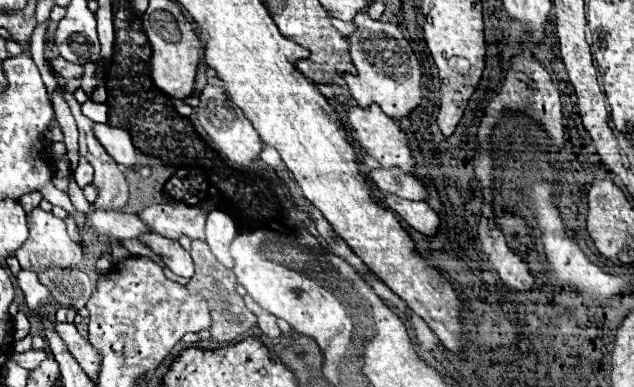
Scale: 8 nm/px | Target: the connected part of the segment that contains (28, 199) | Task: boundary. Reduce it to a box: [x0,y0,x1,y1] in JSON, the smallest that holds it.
[19,192,43,214]

